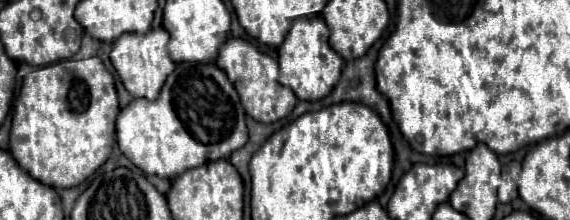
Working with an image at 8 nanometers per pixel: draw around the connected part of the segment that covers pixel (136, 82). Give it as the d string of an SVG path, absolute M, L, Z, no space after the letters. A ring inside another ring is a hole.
M155 28L155 30L149 30L147 34L127 32L113 42L111 64L115 66L125 88L135 98L155 100L165 84L165 78L175 70L175 62L167 54L167 42L169 42L169 32L165 28Z

